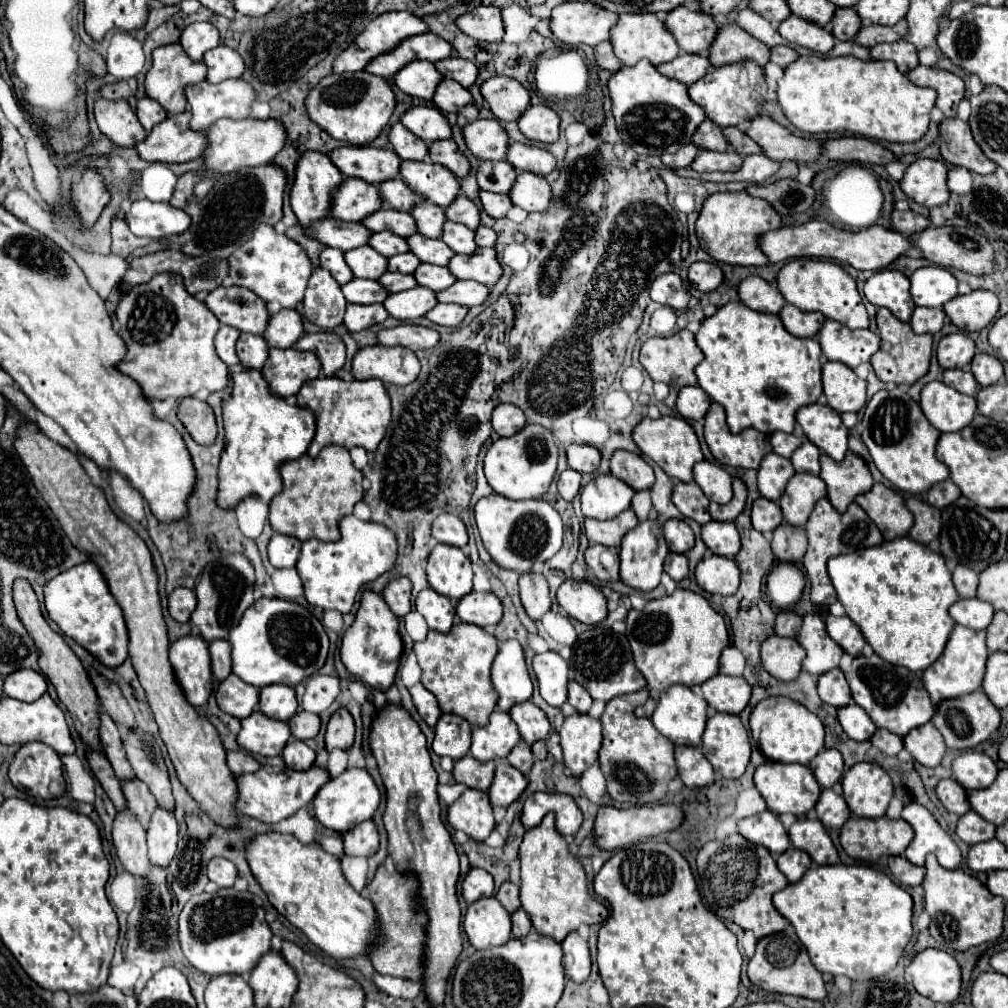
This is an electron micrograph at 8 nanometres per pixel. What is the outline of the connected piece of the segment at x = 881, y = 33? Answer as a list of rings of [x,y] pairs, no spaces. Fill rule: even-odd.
[[[899,21],[893,27],[881,27],[881,25],[863,25],[857,35],[855,35],[855,43],[859,43],[861,47],[873,47],[877,43],[893,43],[905,37],[905,21]]]

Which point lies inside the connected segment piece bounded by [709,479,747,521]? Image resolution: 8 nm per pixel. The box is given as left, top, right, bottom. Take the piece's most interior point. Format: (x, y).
(728, 512)

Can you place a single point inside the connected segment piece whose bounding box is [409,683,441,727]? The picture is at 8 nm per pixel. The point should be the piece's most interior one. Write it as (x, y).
(424, 702)

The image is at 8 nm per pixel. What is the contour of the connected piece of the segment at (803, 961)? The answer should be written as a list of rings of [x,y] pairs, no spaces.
[[[793,927],[757,941],[757,951],[749,959],[747,975],[753,985],[757,985],[769,993],[797,995],[797,997],[807,997],[807,999],[825,999],[827,997],[821,973],[813,967],[805,945],[795,937]]]

